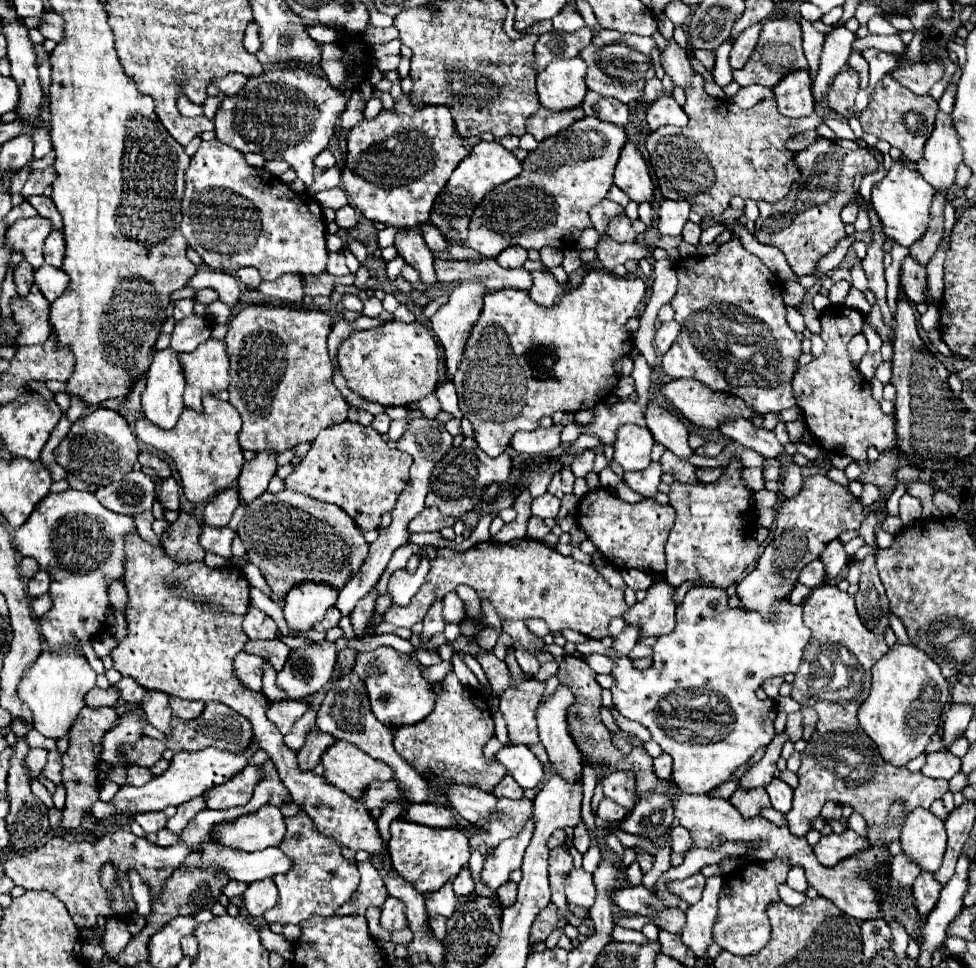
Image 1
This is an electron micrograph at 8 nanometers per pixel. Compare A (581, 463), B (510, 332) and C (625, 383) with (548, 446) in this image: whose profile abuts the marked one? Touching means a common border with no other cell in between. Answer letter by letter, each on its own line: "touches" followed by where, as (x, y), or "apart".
A: apart
B: touches (521, 431)
C: apart

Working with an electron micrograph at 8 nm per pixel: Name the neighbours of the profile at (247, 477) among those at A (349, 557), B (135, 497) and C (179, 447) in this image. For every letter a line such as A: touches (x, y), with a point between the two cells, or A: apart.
A: touches (256, 498)
B: apart
C: touches (240, 473)

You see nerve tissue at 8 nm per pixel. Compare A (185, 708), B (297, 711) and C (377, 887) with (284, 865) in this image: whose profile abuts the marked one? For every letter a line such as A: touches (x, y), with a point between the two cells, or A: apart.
A: apart
B: apart
C: apart

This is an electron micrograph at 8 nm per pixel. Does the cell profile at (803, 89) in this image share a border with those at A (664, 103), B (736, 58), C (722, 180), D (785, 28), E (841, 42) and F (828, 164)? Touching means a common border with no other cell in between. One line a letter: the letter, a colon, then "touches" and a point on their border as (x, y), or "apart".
A: apart
B: apart
C: touches (789, 117)
D: touches (787, 73)
E: touches (812, 94)
F: apart

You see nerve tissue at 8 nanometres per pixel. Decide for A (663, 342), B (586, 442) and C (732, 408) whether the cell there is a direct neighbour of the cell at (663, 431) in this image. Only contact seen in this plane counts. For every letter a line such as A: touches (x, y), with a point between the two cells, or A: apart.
A: apart
B: apart
C: touches (682, 418)

